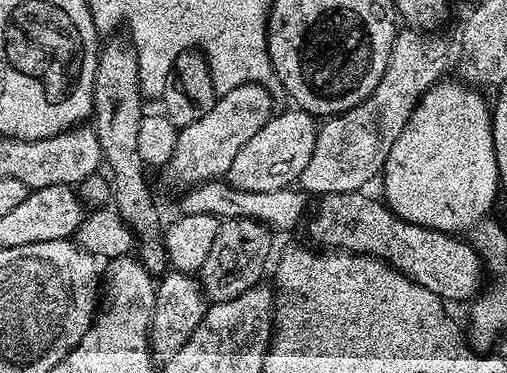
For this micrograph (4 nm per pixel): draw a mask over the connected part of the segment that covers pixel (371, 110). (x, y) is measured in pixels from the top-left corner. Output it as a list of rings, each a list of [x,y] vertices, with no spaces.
[[[418,29],[399,30],[392,45],[392,53],[388,57],[388,65],[384,69],[384,77],[376,85],[376,89],[372,89],[363,103],[357,103],[340,115],[329,116],[319,126],[308,165],[304,165],[297,177],[303,192],[321,197],[362,191],[365,183],[381,172],[388,153],[414,111],[415,104],[425,91],[429,91],[443,78],[446,55],[440,49],[444,43],[432,34],[434,33],[423,33]]]

